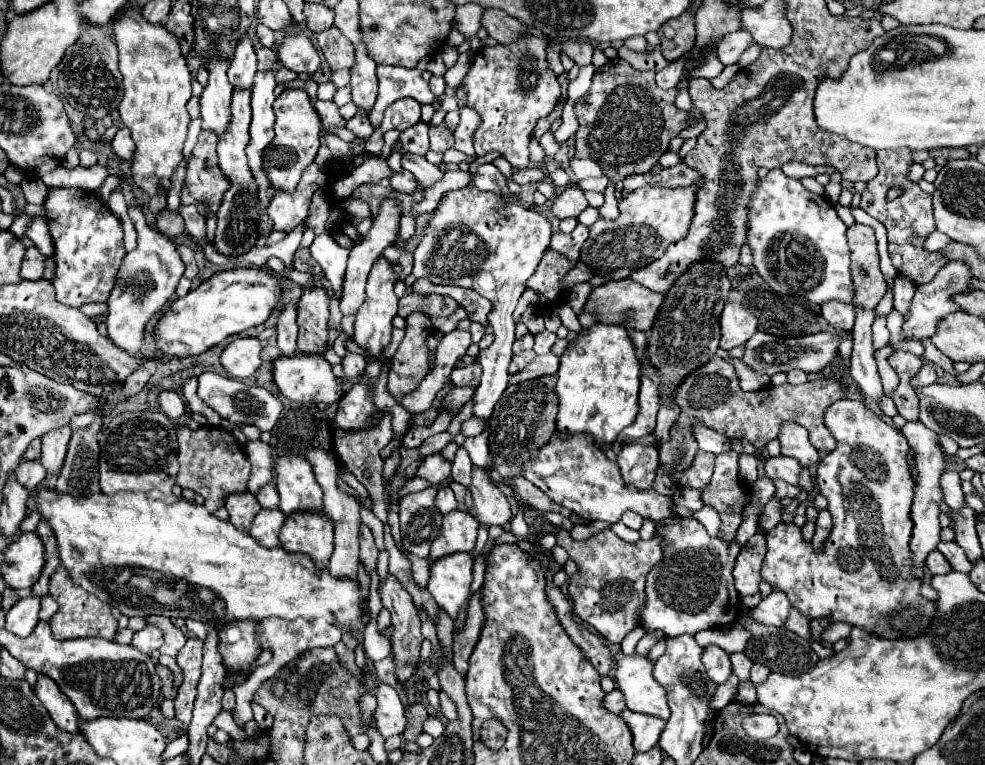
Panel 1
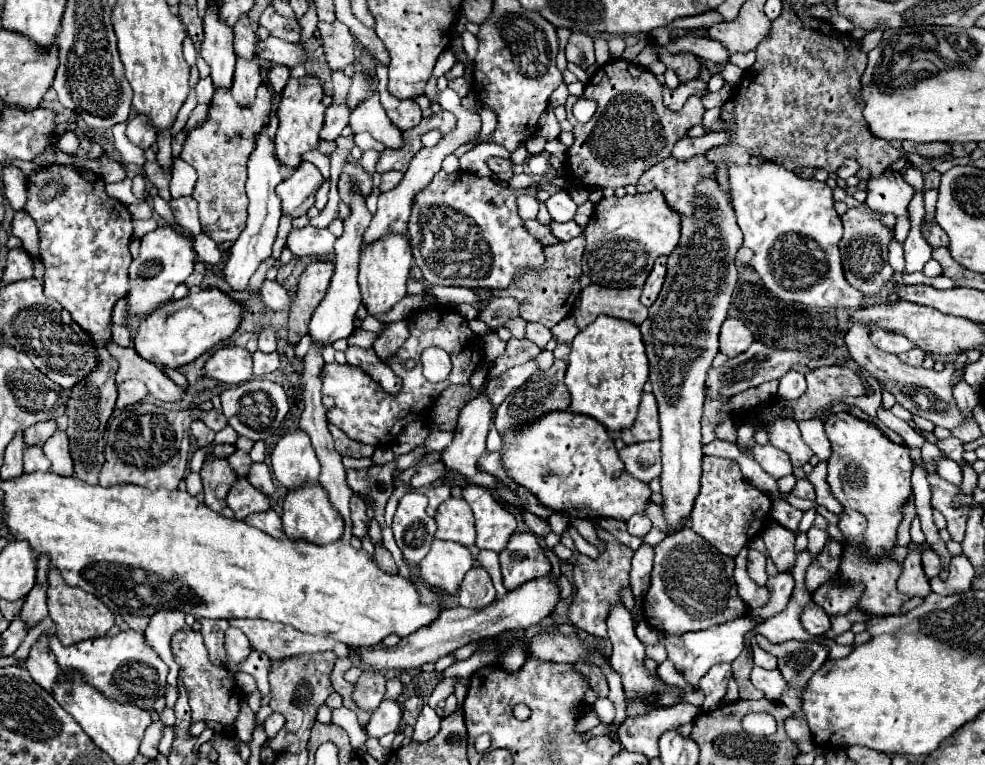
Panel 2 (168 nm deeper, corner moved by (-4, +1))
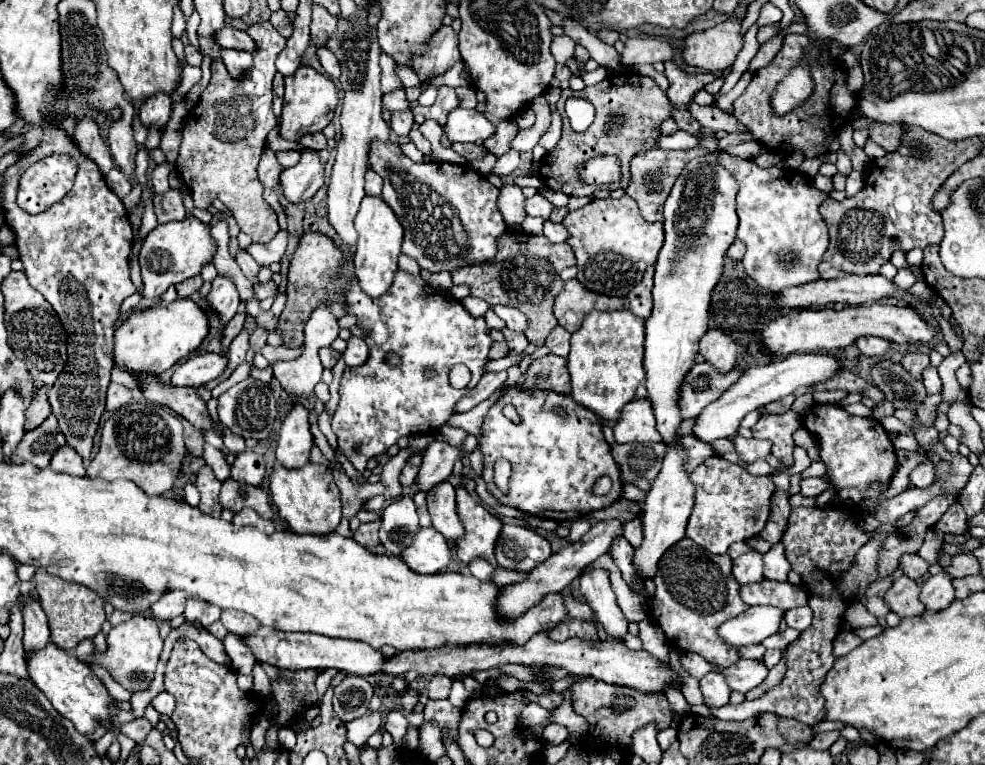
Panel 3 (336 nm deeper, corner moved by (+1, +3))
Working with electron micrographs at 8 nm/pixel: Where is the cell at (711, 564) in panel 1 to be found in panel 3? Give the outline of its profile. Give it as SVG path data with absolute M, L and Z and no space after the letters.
M683 538L663 554L655 574L655 598L649 600L649 616L659 624L667 640L681 648L701 654L709 664L727 668L739 660L737 646L719 638L717 628L749 608L739 596L739 582L731 576L729 554L713 554Z

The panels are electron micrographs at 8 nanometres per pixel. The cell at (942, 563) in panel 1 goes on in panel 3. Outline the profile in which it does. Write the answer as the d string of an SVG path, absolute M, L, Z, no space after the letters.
M903 554L899 558L899 568L903 570L905 576L909 576L911 580L921 580L927 570L929 570L929 564L919 556L919 554Z

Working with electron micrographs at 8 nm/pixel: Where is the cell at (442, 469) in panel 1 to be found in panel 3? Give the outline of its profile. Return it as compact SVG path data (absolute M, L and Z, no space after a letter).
M415 454L415 456L411 456L411 458L407 460L407 464L405 464L403 470L401 470L401 476L399 476L401 486L413 486L419 468L421 468L421 454Z

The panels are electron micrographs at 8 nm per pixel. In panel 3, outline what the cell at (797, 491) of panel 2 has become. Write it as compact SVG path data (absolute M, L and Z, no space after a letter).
M805 478L805 480L801 482L801 494L803 494L803 496L819 496L819 494L825 492L825 490L837 492L837 488L835 488L833 484L825 482L825 480L821 480L821 478Z

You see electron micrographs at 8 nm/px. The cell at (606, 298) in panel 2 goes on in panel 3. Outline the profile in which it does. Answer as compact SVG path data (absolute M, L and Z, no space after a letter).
M575 278L565 282L561 292L555 296L553 304L553 314L567 332L575 332L585 314L591 310L621 310L625 308L625 302L621 298L609 298L609 296L599 296L593 292L587 292Z

